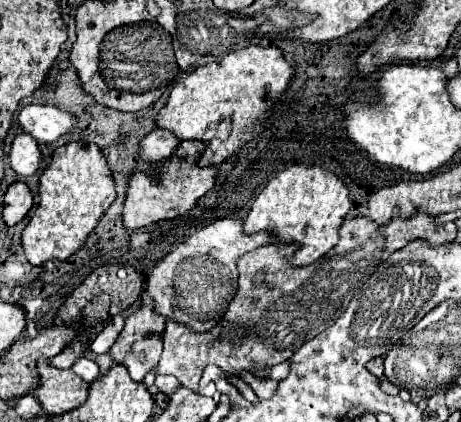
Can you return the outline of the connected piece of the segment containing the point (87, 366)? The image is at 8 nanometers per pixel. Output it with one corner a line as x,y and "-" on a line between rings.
90,358
78,360
78,362
72,366
72,370
74,370
78,376
82,376
86,382
94,382
94,380
98,378
98,374
100,374
98,364
96,364
94,360
90,360

